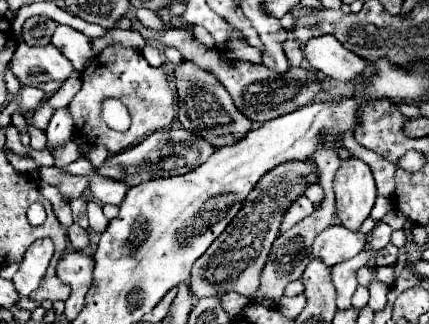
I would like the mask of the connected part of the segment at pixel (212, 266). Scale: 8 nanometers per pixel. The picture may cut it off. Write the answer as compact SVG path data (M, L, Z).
M292 160L268 170L258 180L258 184L248 194L238 214L234 216L234 220L226 226L226 230L212 242L212 246L192 266L190 288L194 296L204 298L204 296L224 294L230 290L246 298L256 296L264 264L268 260L272 242L278 238L280 224L288 210L288 204L292 204L298 196L304 194L308 186L306 178L312 172L312 168L314 168L312 160Z

